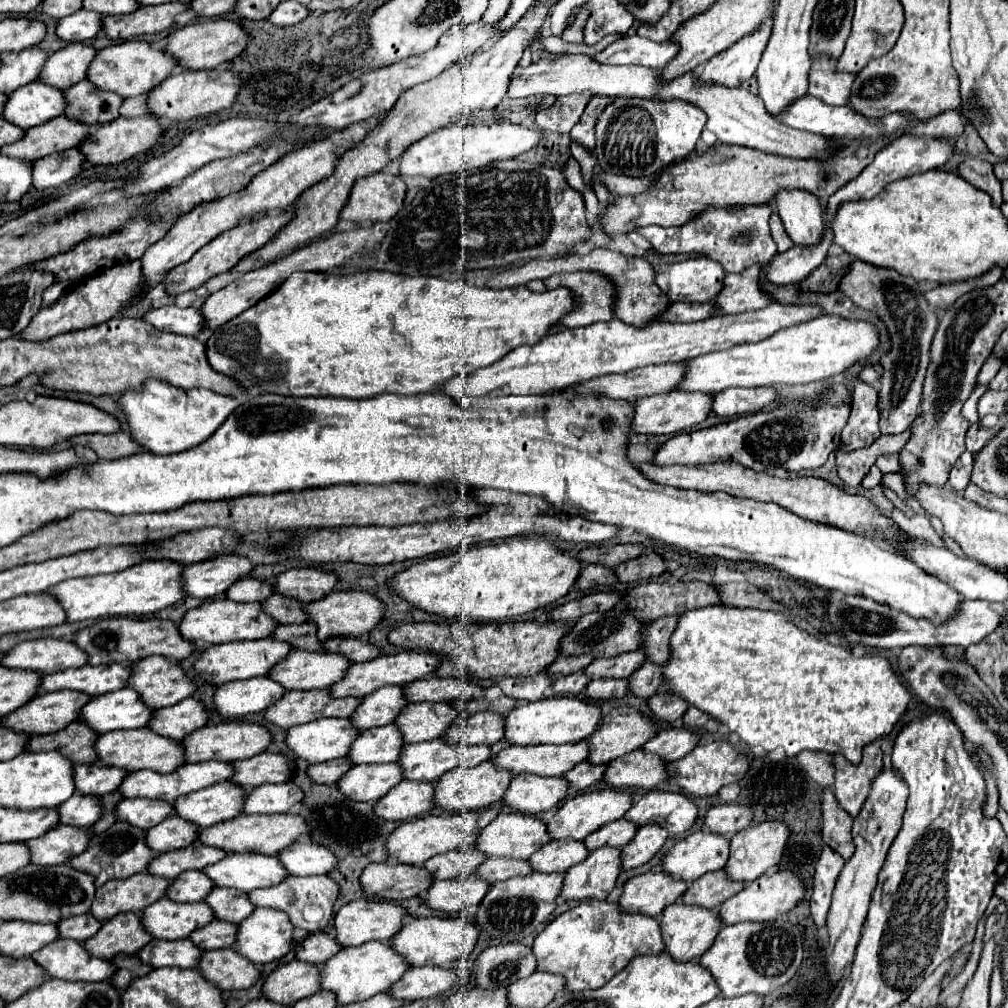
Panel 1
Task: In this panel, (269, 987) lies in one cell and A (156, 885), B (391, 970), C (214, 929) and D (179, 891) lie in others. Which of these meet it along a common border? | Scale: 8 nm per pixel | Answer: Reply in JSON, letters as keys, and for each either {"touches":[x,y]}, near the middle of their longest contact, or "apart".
{"A":"apart","B":{"touches":[319,978]},"C":"apart","D":"apart"}

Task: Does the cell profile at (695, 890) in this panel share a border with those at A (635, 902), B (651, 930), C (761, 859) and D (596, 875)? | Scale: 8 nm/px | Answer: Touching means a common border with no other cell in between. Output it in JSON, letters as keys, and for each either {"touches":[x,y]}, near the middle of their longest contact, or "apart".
{"A":{"touches":[681,893]},"B":"apart","C":{"touches":[732,878]},"D":"apart"}

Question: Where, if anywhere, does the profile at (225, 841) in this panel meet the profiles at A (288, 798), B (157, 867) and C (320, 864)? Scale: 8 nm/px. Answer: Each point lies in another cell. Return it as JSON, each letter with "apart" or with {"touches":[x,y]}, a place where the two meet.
{"A":{"touches":[263,813]},"B":{"touches":[212,846]},"C":{"touches":[283,849]}}

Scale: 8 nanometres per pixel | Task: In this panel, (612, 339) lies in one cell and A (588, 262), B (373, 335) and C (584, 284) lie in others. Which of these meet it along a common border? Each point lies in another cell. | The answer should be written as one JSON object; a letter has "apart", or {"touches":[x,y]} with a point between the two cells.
{"A":{"touches":[635,325]},"B":{"touches":[499,359]},"C":{"touches":[587,325]}}

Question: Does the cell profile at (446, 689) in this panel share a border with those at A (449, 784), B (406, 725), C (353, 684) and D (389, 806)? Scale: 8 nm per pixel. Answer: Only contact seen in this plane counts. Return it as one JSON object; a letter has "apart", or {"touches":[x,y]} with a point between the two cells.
{"A":"apart","B":{"touches":[429,701]},"C":{"touches":[417,679]},"D":"apart"}

